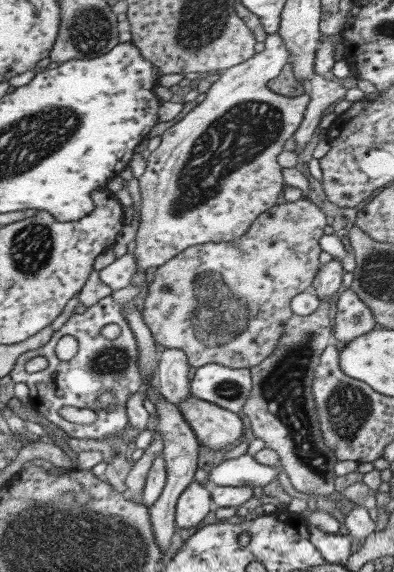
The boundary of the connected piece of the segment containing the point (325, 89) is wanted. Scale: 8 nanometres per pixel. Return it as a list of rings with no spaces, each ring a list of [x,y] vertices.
[[[312,71],[312,77],[307,84],[307,93],[309,102],[303,111],[302,121],[291,136],[296,142],[292,150],[296,154],[303,150],[305,143],[311,138],[313,130],[324,115],[323,110],[336,99],[343,97],[345,89],[338,82],[327,81]]]

